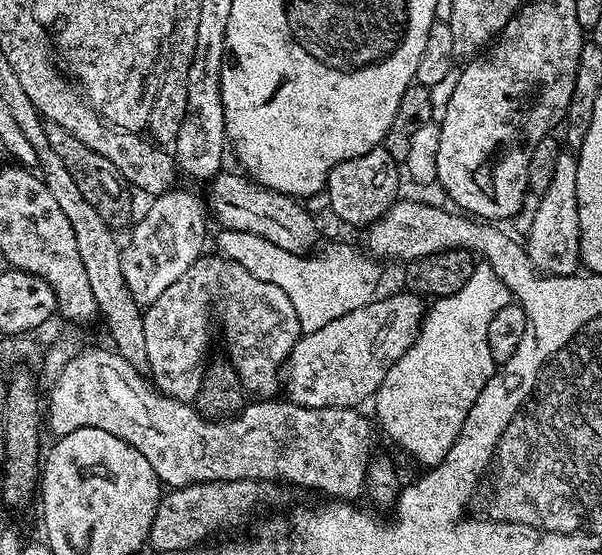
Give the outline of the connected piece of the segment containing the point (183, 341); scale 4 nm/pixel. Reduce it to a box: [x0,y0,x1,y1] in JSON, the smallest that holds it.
[143,253,301,403]

